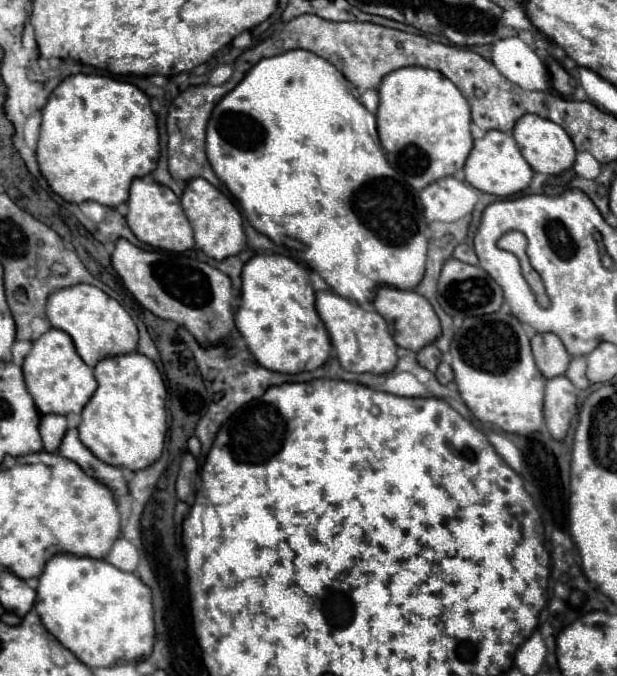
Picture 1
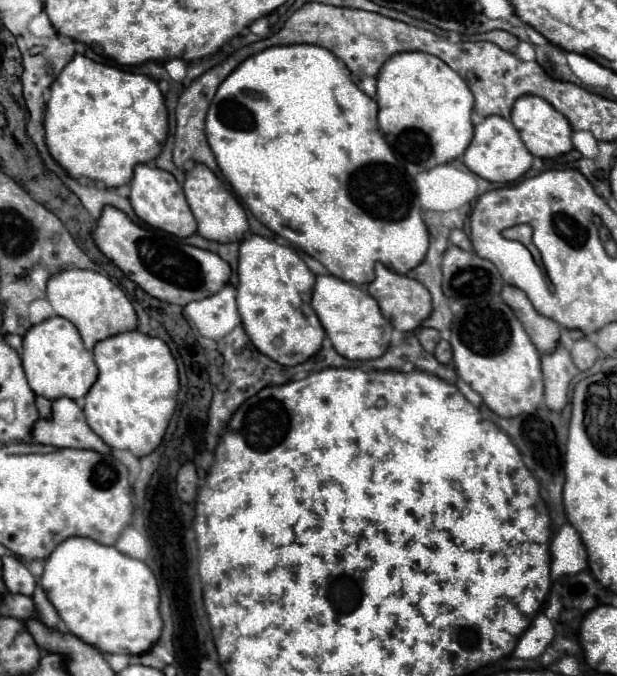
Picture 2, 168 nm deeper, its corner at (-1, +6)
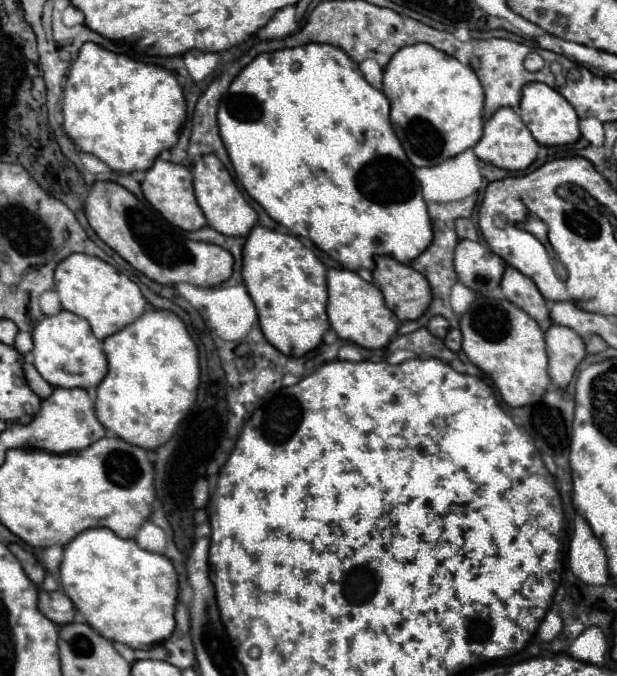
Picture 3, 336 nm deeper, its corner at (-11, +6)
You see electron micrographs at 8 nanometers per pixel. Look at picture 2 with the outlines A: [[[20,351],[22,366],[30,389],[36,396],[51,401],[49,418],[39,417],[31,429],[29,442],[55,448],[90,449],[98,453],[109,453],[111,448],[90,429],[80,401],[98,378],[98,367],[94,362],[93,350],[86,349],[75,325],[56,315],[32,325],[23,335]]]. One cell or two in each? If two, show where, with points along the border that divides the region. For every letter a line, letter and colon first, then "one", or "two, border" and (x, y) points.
A: two, border (51, 401), (59, 396), (67, 396), (79, 401)

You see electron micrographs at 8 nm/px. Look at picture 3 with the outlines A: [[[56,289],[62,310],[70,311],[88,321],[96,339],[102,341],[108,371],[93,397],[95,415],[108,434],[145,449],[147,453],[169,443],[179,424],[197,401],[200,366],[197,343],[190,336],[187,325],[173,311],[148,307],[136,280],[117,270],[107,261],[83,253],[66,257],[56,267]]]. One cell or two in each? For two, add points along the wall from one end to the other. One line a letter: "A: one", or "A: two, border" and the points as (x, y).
A: two, border (149, 308), (129, 324), (107, 336), (103, 341)

